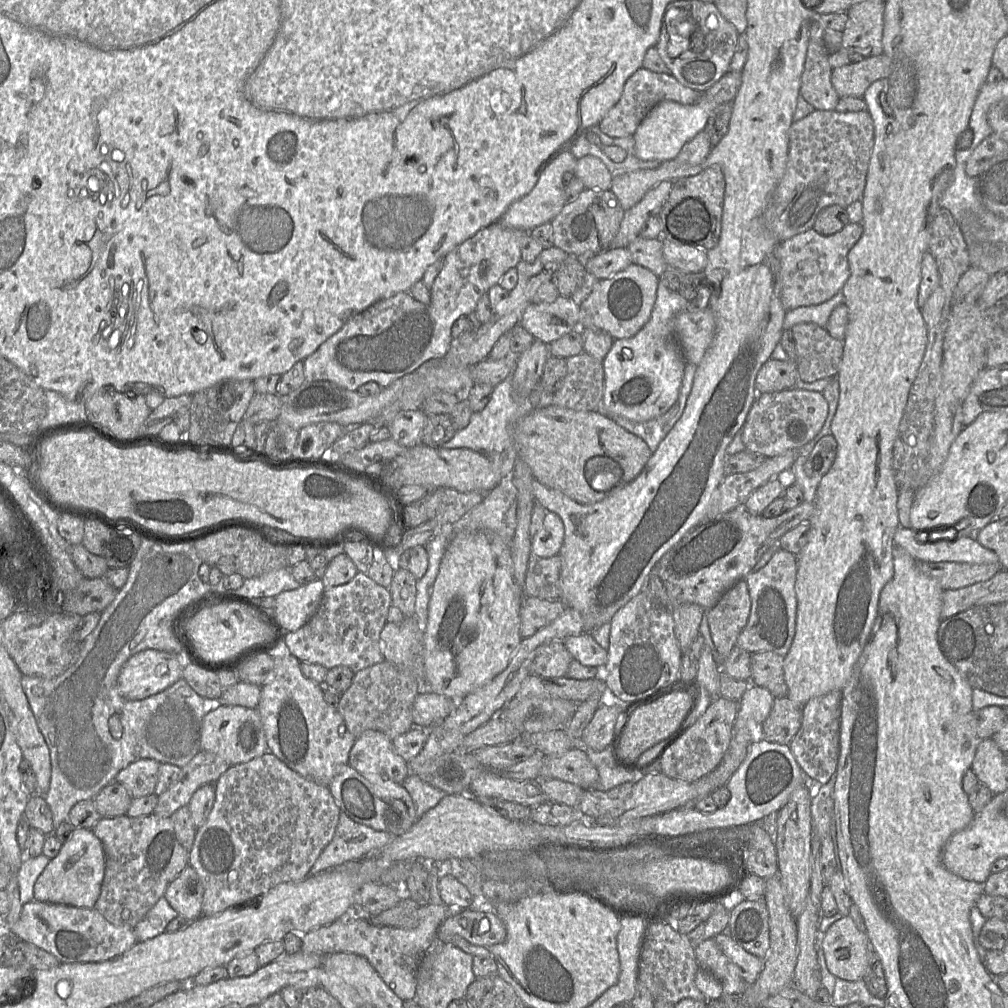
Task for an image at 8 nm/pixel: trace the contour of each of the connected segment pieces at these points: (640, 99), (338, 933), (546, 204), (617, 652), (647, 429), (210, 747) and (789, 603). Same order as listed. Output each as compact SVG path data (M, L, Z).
M641 67L626 81L619 101L600 121L598 127L603 133L614 138L634 135L642 120L658 103L672 101L682 105L691 105L698 102L701 94L683 86L670 74L656 73Z
M445 904L421 905L419 921L414 928L374 926L359 914L352 914L329 925L313 929L301 935L301 952L305 954L353 953L364 957L379 973L384 982L402 1000L415 1000L416 972L419 963L433 942L436 932L447 917L460 912L458 907Z
M562 150L553 156L542 169L539 179L530 193L513 202L499 222L509 228L531 231L538 225L550 223L569 201L566 194L565 173L574 173L577 159L568 150Z
M644 590L611 619L608 659L602 670L602 680L608 692L622 701L635 703L680 683L681 656L671 610L655 602Z
M692 363L686 364L676 402L666 413L657 418L643 422L635 422L618 415L610 414L604 407L601 408L600 411L595 412L609 416L619 426L622 426L632 434L644 440L651 451L654 452L660 442L666 437L682 416L692 389L695 371L695 365Z
M220 705L209 707L201 728L201 750L223 758L230 766L249 762L269 751L260 714L256 708Z
M779 547L764 567L751 571L745 577L751 608L747 624L739 634L734 646L751 654L772 651L785 658L791 647L796 627L796 569L796 556Z

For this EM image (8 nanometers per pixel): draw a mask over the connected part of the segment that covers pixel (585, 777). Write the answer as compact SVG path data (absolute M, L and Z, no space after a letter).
M582 745L559 756L546 756L538 779L558 779L580 786L594 788L599 775Z

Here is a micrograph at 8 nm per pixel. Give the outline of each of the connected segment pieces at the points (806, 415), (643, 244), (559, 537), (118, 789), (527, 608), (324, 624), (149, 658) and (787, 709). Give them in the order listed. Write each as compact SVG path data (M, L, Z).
M791 388L758 394L741 429L745 451L765 457L796 451L820 432L828 410L828 402L822 392Z
M639 235L627 250L634 263L651 270L657 277L661 277L668 268L660 239L646 239Z
M549 511L544 517L542 526L532 537L532 553L541 558L559 554L564 540L564 524L562 519Z
M116 781L103 787L93 798L97 811L104 818L126 815L131 800L126 788Z
M524 595L521 608L521 638L528 638L566 610L560 599L547 600Z
M358 571L350 582L325 588L313 617L299 630L286 632L283 641L300 662L319 664L327 669L347 666L356 673L384 661L380 634L391 605L389 587L377 584L367 573Z
M154 649L141 651L128 659L117 680L120 695L128 700L143 700L158 694L183 678L183 670L187 664L194 664L185 649L179 654Z
M787 696L775 697L767 718L762 723L764 738L789 745L801 726L802 708Z

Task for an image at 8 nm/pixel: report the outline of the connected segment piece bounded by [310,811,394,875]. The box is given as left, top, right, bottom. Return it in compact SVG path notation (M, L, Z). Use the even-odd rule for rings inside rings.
M340 811L335 834L314 863L310 875L367 858L387 845L393 837L387 832L357 823Z

